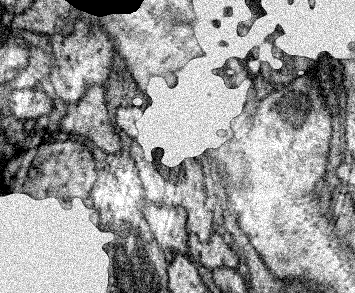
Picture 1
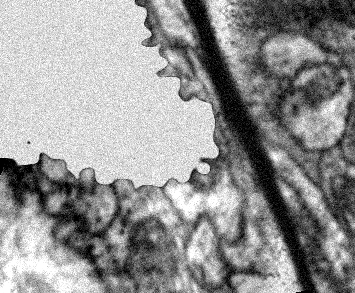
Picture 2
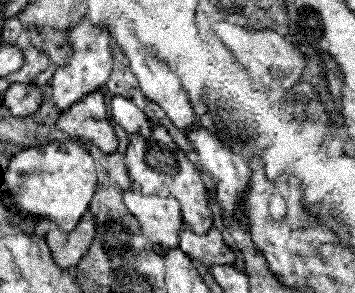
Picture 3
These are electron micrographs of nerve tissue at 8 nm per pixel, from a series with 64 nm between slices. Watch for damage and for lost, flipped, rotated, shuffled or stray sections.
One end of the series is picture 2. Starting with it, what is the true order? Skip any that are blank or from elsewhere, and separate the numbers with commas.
2, 1, 3

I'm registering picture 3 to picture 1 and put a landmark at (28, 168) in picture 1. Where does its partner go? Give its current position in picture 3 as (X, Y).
(36, 164)

